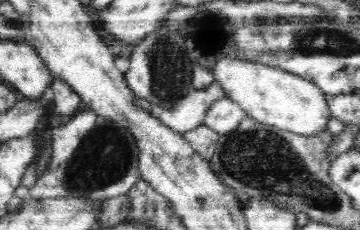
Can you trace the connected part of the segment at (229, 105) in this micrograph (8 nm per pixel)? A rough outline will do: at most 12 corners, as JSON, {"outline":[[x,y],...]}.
{"outline":[[223,96],[206,110],[204,124],[222,135],[247,116]]}

